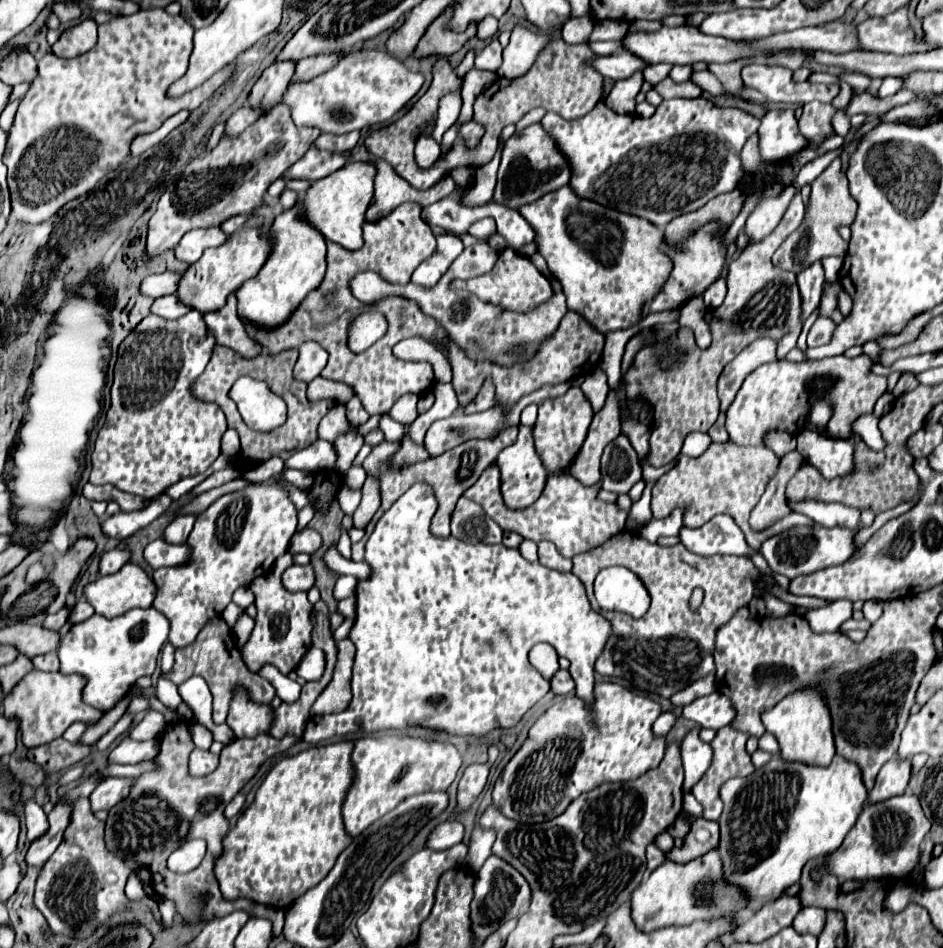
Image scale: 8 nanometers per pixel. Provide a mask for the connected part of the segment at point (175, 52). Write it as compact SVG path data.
M140 9L134 15L102 23L98 29L98 43L88 53L72 59L48 53L38 61L38 77L20 101L4 153L12 195L12 219L36 225L54 217L66 203L92 191L110 169L116 169L128 157L130 143L136 135L156 131L180 109L196 109L232 75L234 65L228 65L202 87L190 91L188 97L168 99L166 89L186 73L192 53L192 35L194 29L180 15L170 15L164 9Z

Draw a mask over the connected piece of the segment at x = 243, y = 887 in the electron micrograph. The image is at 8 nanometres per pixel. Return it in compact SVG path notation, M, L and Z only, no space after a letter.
M352 741L316 745L272 767L236 825L222 839L222 853L214 861L224 899L252 899L286 909L292 901L320 883L340 853L352 842L344 828L342 803L352 787Z

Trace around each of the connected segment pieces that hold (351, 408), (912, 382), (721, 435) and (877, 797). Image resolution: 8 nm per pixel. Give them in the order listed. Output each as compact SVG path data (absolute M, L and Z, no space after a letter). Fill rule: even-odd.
M352 397L346 403L346 413L348 413L350 423L366 423L366 419L370 417L368 411L364 411L364 405L360 403L360 399L356 399L356 397Z
M902 371L902 373L900 373L900 379L898 379L898 383L896 383L896 395L904 395L906 391L916 389L918 385L920 385L920 383L918 383L918 379L916 379L914 373Z
M724 415L718 417L718 421L710 427L708 435L712 437L712 441L728 441L728 433L726 433L726 429L724 429Z
M888 761L878 777L876 777L876 785L874 789L868 793L868 803L880 803L884 799L890 799L890 797L896 797L896 795L902 795L906 785L908 785L908 779L910 779L910 761Z

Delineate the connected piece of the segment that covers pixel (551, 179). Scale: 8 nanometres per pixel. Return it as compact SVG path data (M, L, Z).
M530 125L524 131L516 131L502 149L502 161L498 169L498 185L494 189L494 203L520 209L522 205L532 203L534 199L540 199L570 181L570 167L568 161L562 157L562 153L556 149L552 139L544 133L542 125Z

